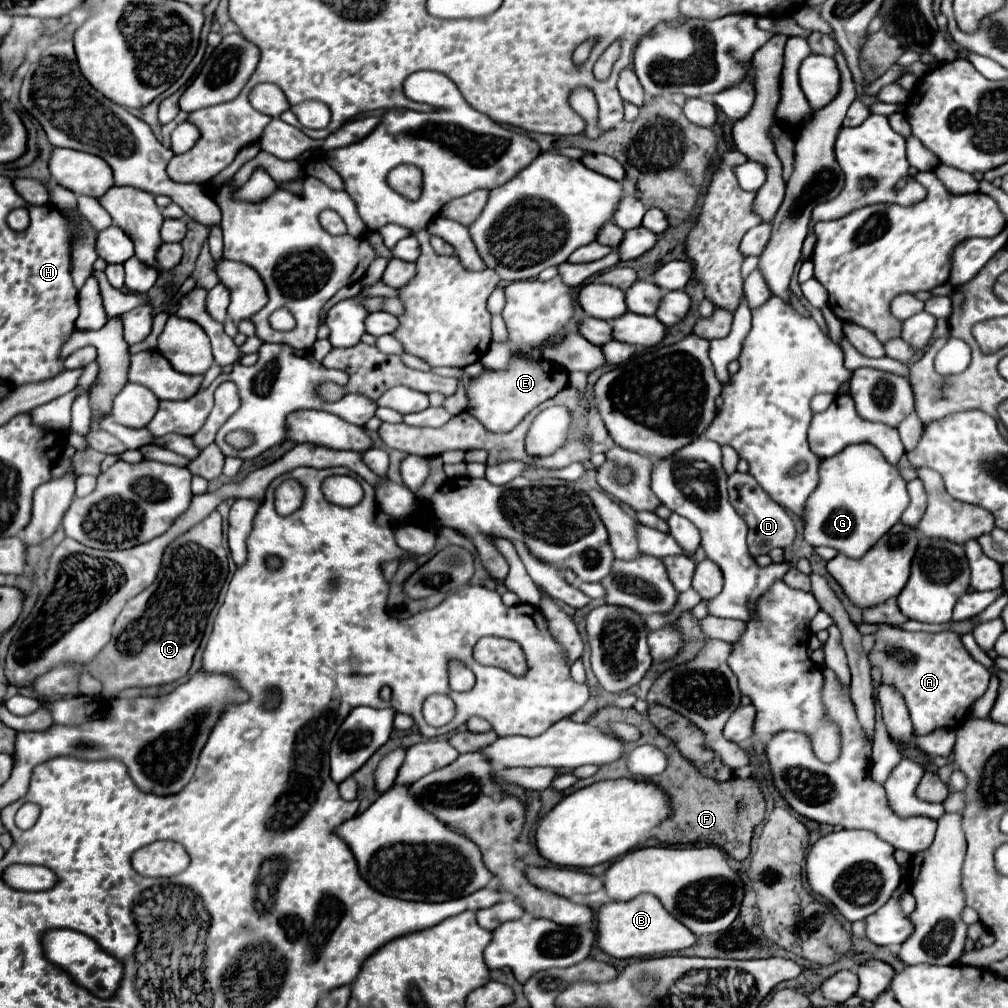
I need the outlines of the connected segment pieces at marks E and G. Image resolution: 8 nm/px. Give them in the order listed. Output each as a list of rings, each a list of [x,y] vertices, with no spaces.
[[[514,348],[510,364],[504,370],[484,368],[478,376],[464,382],[468,396],[468,414],[472,414],[490,432],[510,432],[532,408],[554,398],[568,386],[568,372],[546,358],[530,358],[528,350]]]
[[[852,444],[844,448],[840,454],[822,460],[820,482],[816,490],[808,496],[808,506],[804,508],[804,538],[814,548],[830,546],[848,558],[860,558],[900,520],[906,506],[906,482],[900,478],[896,466],[888,464],[880,450],[872,444]]]

